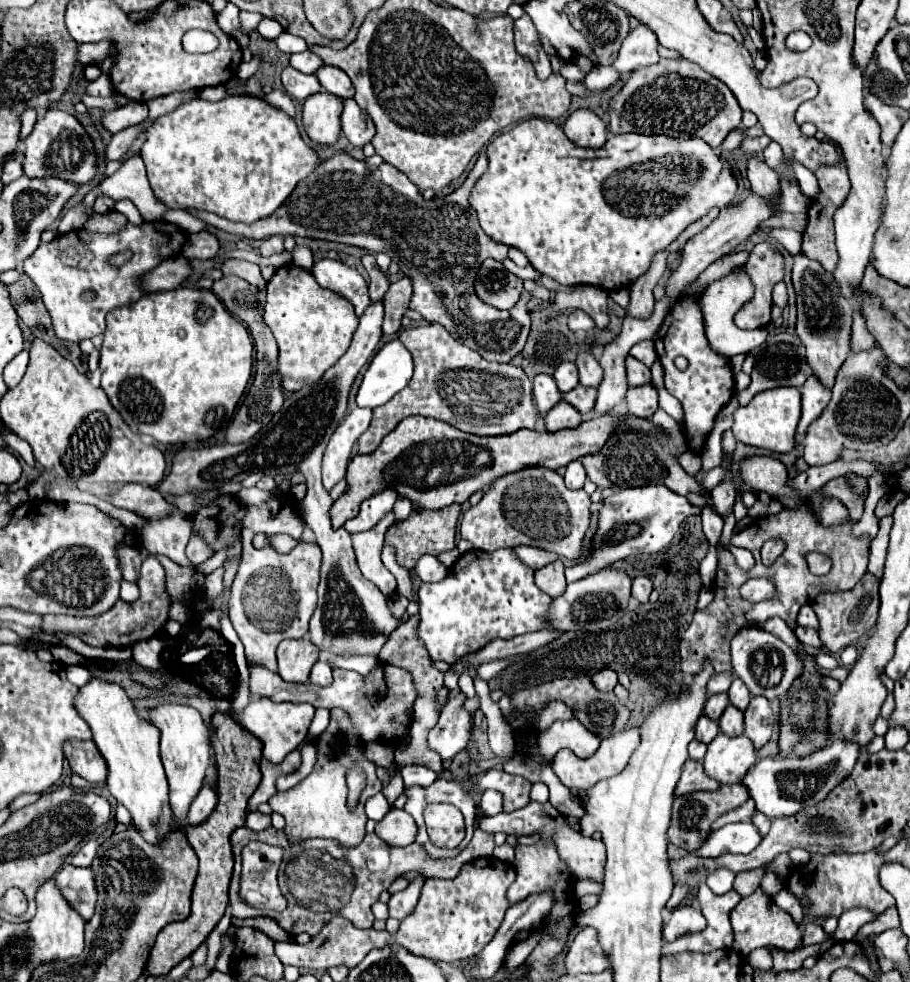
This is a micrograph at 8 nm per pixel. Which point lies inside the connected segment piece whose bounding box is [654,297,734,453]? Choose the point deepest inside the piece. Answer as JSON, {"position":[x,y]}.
{"position":[706,386]}

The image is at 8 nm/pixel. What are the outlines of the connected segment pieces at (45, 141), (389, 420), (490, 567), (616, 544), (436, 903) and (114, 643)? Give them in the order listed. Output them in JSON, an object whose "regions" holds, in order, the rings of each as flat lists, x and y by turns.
{"regions":[[[58,109,46,111,36,121,30,137,24,139,24,171,30,177,60,177,74,183,88,183,98,173,98,155,94,151,94,141,88,137,84,125,74,117]],[[438,323,402,329,398,339,414,359,414,377,388,403,374,409,370,427,360,437,358,453,372,453,382,437,410,415,434,417,474,435,508,435,524,427,534,429,538,407,532,399,532,381,522,369,482,359]],[[498,549,492,553,486,551,468,551,450,567,448,575,440,583,422,583,418,589,418,607,420,623,416,627,418,639,428,647,432,661,456,663,460,657,482,649,494,639,512,639,522,633,538,631,544,627,544,613,550,605,550,597,540,591,534,583,534,571,520,563,512,549]],[[644,485,644,487,630,487,622,489,616,495,604,499,604,505,598,513,598,529,592,539,590,555,570,567,566,567,566,581,578,581,596,573,616,561,622,561,636,553,656,553,672,541,680,523,692,515,700,513,698,507,690,505,686,497,670,491,664,485]],[[494,857,466,863,456,879,428,879,416,909,400,921,394,943,406,947,414,955,442,959,446,963,458,963,460,959,478,955,502,925,504,913,510,907,506,891,514,879,514,867]],[[150,555,140,569,140,599,134,603,126,601,116,601,114,607,102,615,94,617,70,617,70,615,44,615,42,617,42,629,48,633,54,631,68,631,68,633,78,633,82,635,82,641,92,645,92,647,132,647,138,641,148,641,164,629,168,617,170,617,170,605,172,597,168,595,166,587,166,571,158,563,154,555]]]}

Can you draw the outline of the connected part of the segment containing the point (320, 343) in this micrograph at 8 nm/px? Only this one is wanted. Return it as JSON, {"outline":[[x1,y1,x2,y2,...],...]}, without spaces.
{"outline":[[296,265,280,267,268,281,264,309,264,321,278,343,278,375,286,393,318,383,328,367,348,351,352,335,358,327,352,303,330,289,322,289,310,271]]}

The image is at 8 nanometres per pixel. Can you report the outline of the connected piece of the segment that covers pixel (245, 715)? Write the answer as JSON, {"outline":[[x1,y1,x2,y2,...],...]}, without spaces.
{"outline":[[262,697,258,701,252,701,244,711,240,711,236,715,236,721,262,741,264,745,262,755,268,761,280,763,290,751,298,749,304,743,312,717,314,717,314,707,308,703,276,703,268,697]]}

